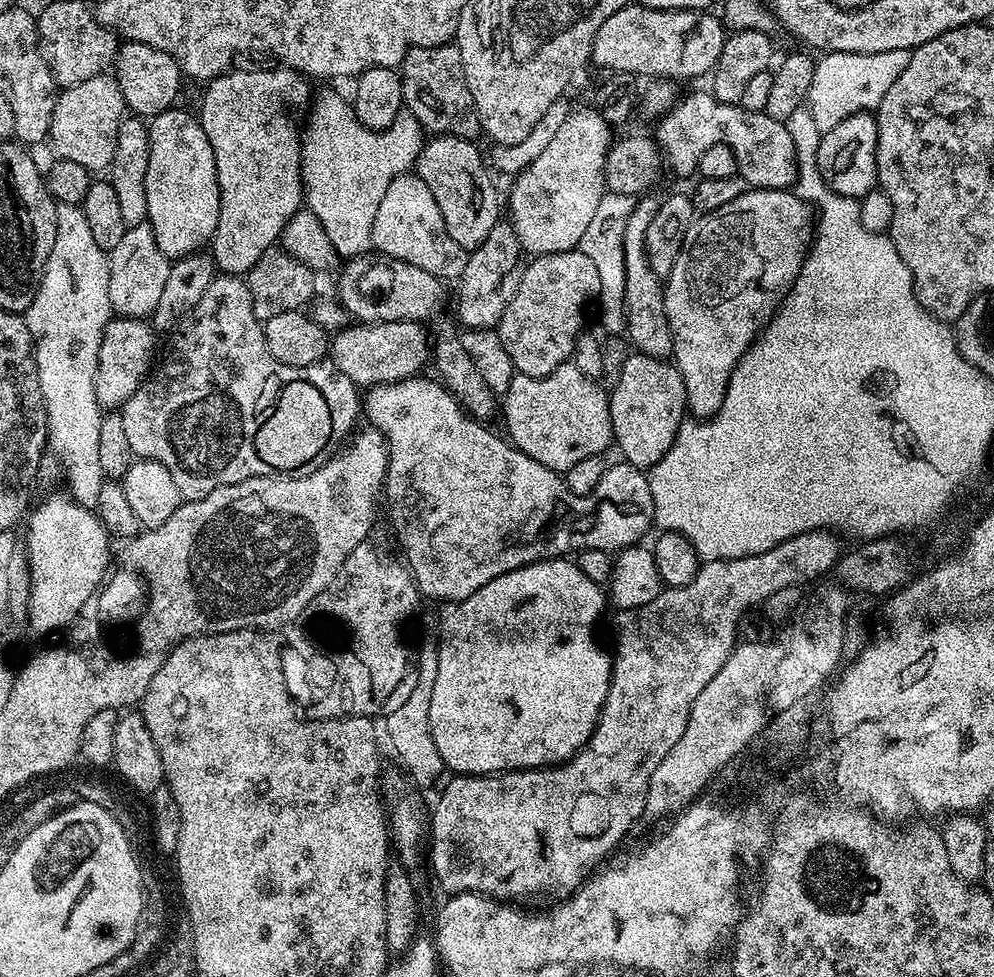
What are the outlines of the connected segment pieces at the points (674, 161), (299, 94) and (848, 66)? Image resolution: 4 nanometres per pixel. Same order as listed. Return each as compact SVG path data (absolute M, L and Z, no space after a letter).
M711 91L692 92L688 97L677 99L676 103L659 117L660 125L654 131L654 139L660 145L661 152L666 157L666 164L680 176L693 175L698 162L706 150L715 144L725 144L734 150L736 171L749 189L757 188L783 188L791 189L796 182L796 147L790 138L790 130L783 120L770 118L764 112L751 112L740 104L720 104L712 96Z
M276 66L272 68L240 68L223 72L222 75L216 76L213 80L207 81L204 97L200 100L200 112L198 119L202 130L206 130L206 139L210 141L210 150L214 150L214 166L218 174L218 186L220 187L220 213L218 214L218 226L216 234L210 241L210 255L217 269L225 276L243 277L266 254L268 248L273 247L283 237L284 228L290 222L291 218L297 211L302 208L304 200L304 183L300 177L300 142L302 139L301 129L296 129L296 120L292 115L295 112L301 114L307 113L310 108L310 101L313 99L314 92L308 89L309 81L294 68Z
M886 50L882 54L854 54L853 52L826 52L816 60L814 82L806 107L812 112L818 130L823 134L856 112L874 110L886 98L886 90L898 82L898 74L910 66L911 52Z

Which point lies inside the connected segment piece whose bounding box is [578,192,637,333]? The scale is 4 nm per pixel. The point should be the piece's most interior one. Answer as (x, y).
(603, 243)

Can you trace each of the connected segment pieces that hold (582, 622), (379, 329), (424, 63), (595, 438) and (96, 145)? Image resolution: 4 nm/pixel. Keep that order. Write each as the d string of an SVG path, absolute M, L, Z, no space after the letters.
M549 558L535 560L533 564L524 564L510 570L474 590L470 598L459 601L456 608L444 620L438 639L438 674L434 678L434 694L430 696L430 734L438 754L442 754L445 769L465 776L491 776L497 772L517 772L527 768L546 768L554 764L563 764L565 760L583 748L584 743L592 737L592 731L600 717L602 706L610 683L610 660L592 645L588 638L582 638L591 630L606 604L606 592L586 574L582 574L579 563L568 558Z
M416 320L376 321L373 324L350 324L339 329L329 343L329 361L360 388L392 383L417 375L430 358L430 334Z
M455 43L409 48L398 71L407 111L420 123L425 133L457 136L470 141L475 141L476 135L481 135L474 94L470 94L470 86L466 86L462 54L456 49Z
M572 362L542 378L513 375L508 391L502 396L507 439L518 451L557 474L567 474L570 466L582 462L582 458L607 453L614 437L609 393L600 386Z
M115 75L86 78L86 82L78 82L57 95L48 140L59 159L78 162L78 166L86 166L88 172L100 174L112 163L118 126L125 118L126 105Z

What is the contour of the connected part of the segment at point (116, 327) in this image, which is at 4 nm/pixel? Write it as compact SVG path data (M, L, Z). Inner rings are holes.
M117 315L108 321L102 334L102 346L98 346L98 370L94 378L94 394L101 409L123 409L124 403L131 398L134 390L138 390L140 383L154 367L156 339L157 333L147 319Z

